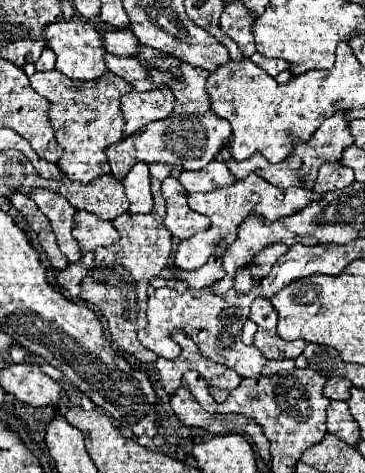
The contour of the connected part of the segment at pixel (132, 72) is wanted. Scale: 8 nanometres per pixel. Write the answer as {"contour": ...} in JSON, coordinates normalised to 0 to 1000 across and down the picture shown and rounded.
{"contour":[[[301,110],[285,114],[285,131],[296,135],[296,148],[323,156],[329,165],[351,169],[362,178],[367,190],[378,195],[400,195],[400,190],[422,190],[422,186],[455,186],[455,182],[427,182],[389,148],[389,140],[378,135],[378,127],[367,118],[307,118]]]}

